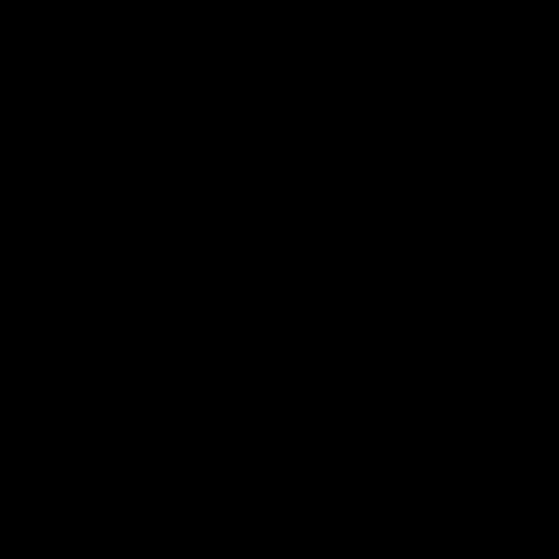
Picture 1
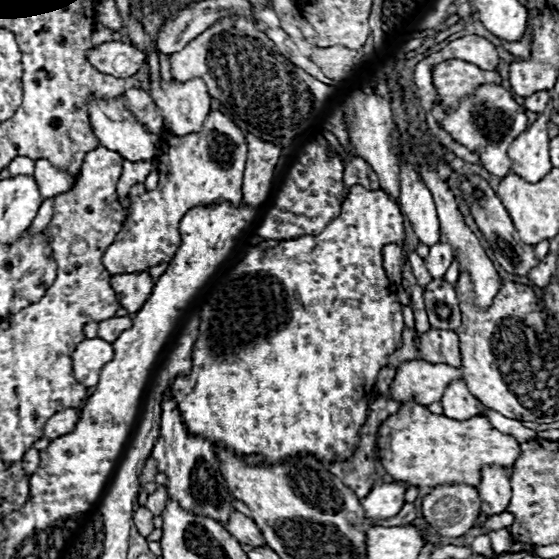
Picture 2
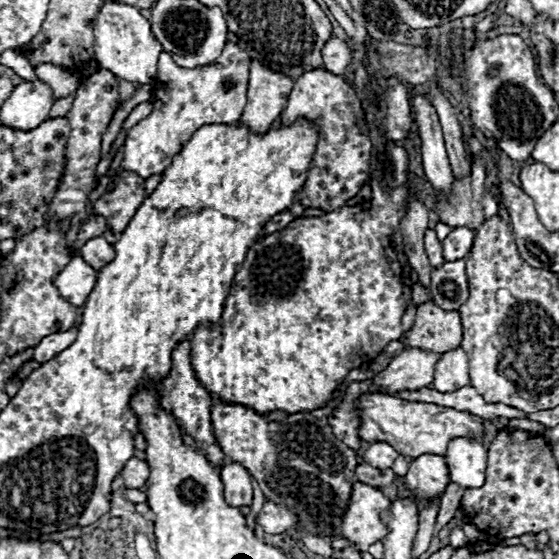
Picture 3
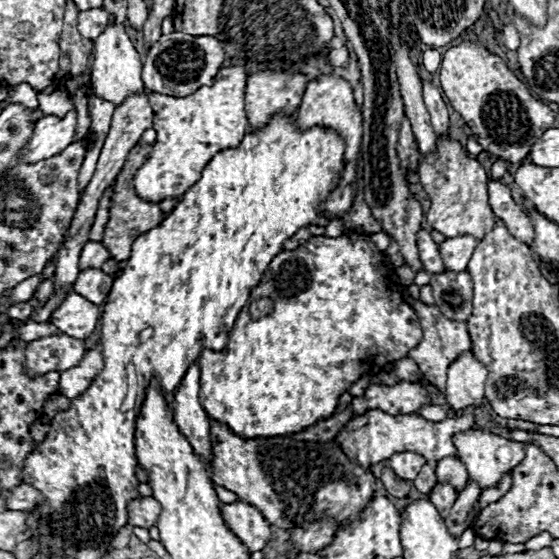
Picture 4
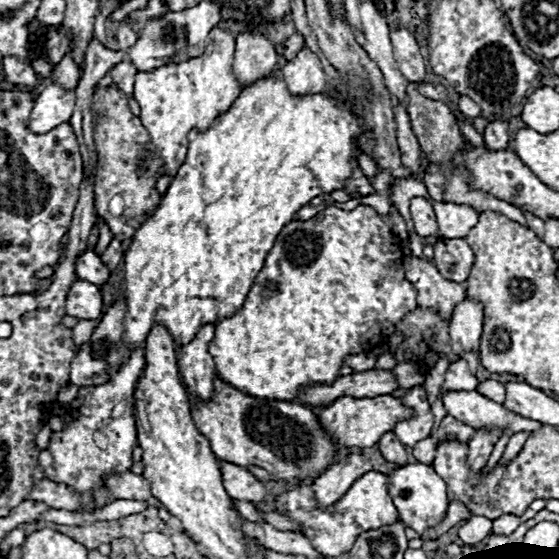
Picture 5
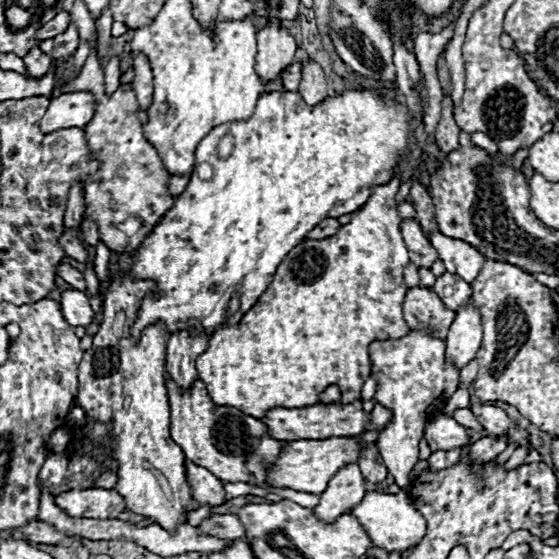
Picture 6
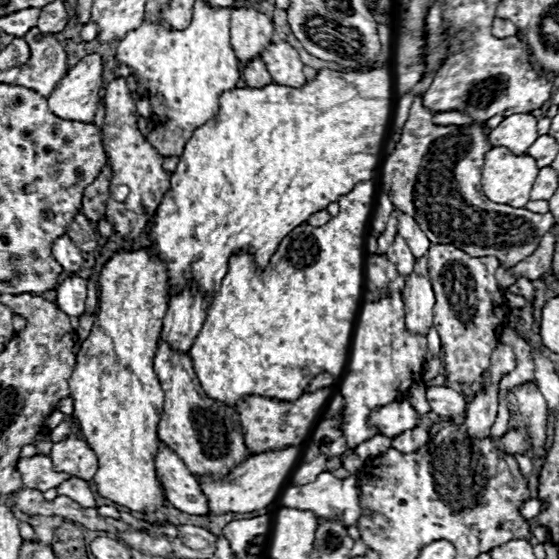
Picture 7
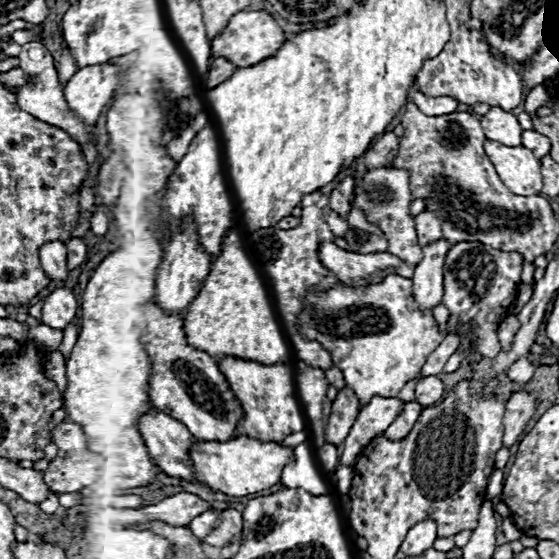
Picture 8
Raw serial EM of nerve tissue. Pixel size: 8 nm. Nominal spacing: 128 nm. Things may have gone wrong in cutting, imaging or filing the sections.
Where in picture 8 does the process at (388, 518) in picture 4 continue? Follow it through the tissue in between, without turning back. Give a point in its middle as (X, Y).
(294, 554)

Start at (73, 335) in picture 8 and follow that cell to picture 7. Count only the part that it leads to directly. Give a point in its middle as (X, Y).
(92, 288)

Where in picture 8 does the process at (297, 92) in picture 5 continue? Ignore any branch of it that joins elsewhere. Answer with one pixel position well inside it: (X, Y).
(253, 38)

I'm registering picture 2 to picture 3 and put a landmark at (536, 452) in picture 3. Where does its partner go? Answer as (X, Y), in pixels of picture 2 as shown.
(557, 459)

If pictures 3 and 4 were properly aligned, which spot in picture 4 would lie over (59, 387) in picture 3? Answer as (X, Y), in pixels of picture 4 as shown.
(77, 425)

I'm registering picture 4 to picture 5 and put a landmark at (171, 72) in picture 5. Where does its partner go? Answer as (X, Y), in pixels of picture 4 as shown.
(182, 94)

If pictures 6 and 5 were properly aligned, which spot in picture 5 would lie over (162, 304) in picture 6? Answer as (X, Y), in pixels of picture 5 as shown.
(168, 282)

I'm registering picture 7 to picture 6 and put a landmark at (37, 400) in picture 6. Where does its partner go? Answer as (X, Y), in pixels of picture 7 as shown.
(26, 386)

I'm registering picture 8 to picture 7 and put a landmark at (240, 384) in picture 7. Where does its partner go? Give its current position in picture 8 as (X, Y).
(245, 354)

